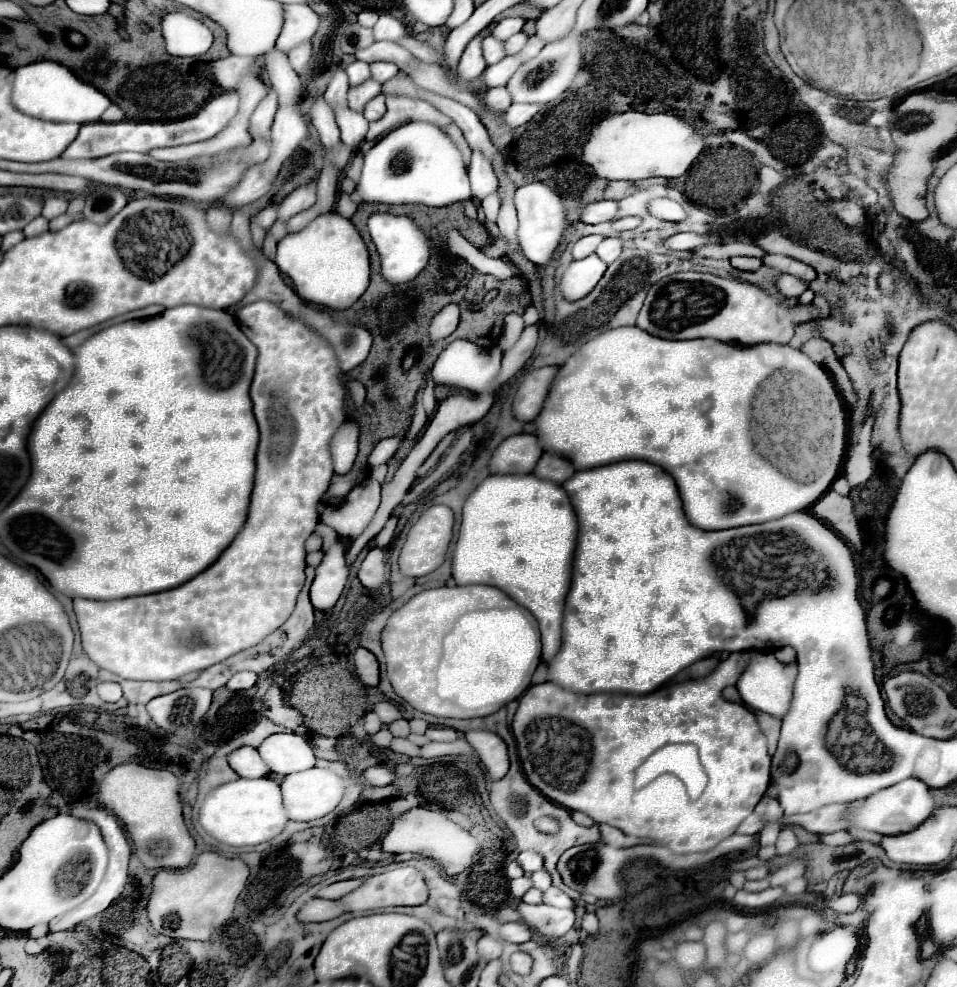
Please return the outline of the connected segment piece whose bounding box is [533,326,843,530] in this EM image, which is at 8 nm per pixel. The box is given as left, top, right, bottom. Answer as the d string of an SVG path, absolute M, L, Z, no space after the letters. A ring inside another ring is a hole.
M637 326L607 330L591 342L585 342L577 354L559 366L543 410L533 420L539 446L543 452L567 458L575 470L589 470L619 460L645 460L661 466L667 474L673 474L687 520L701 530L761 524L791 512L807 510L807 506L811 506L835 480L843 444L837 448L831 468L809 484L779 474L775 466L767 466L767 462L751 450L751 438L747 438L747 404L753 400L755 386L759 386L759 382L771 374L771 366L775 366L773 360L761 356L761 350L767 352L765 356L775 356L777 366L799 366L799 370L809 368L823 374L821 366L803 356L801 350L791 350L789 346L733 346L713 338L677 342L655 338Z

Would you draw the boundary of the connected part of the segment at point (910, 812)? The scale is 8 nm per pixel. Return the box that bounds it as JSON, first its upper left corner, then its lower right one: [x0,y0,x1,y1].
[847,778,937,834]

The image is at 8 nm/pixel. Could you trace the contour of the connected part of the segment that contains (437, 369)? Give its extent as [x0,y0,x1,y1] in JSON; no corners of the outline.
[431,340,501,392]

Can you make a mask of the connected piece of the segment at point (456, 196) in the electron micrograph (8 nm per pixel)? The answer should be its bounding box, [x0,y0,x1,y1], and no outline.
[355,122,471,206]

